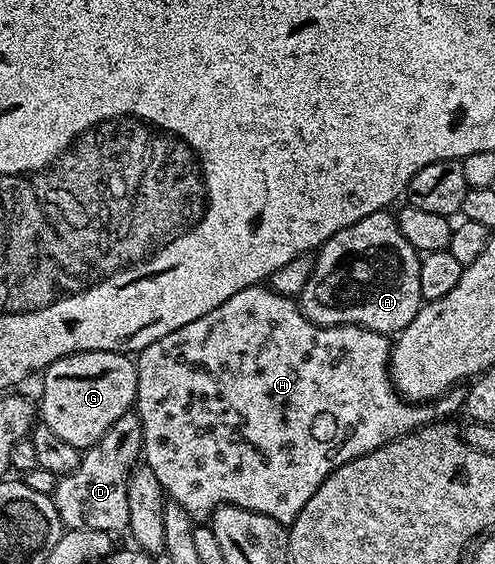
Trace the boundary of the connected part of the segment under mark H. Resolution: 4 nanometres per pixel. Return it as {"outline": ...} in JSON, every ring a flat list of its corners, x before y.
{"outline":[[268,284,252,285,227,299,227,303,219,303,215,311,207,311,203,319,195,319,195,323,187,323,187,327,179,327,179,331,171,331,171,335,163,335,151,347,136,354,137,367,137,400,135,412,141,416,145,447,143,461,155,471,155,479,165,489,166,498,173,500,194,519,212,518,214,509,222,505,243,507,247,511,255,511,259,515,267,515,288,526,297,518,299,511,307,507,307,499,319,491,319,487,343,463,351,463,387,443,400,437,406,437,416,429,432,425,438,421,452,418,452,413,461,413,466,390,454,387,444,397,436,398,432,403,410,403,404,400,393,386,393,378,389,376,389,354,391,341,386,334,376,333,360,325,317,325,305,317,300,304,292,297,279,295]]}

